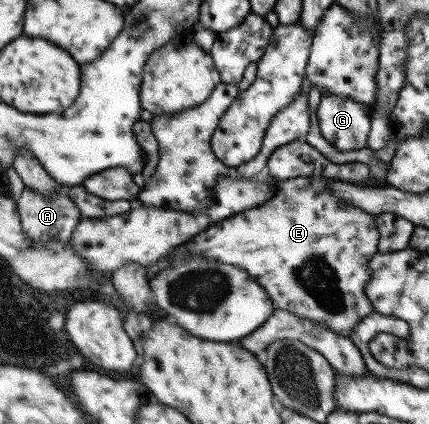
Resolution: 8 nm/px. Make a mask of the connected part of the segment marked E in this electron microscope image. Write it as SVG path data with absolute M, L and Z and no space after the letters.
M295 177L293 180L279 181L277 185L279 188L277 188L277 192L275 192L273 198L267 199L263 204L251 208L251 210L247 210L247 212L238 212L235 216L231 216L231 218L214 222L213 226L204 228L202 232L199 232L199 234L185 242L185 244L172 250L172 252L169 252L168 256L157 261L155 265L149 266L146 273L147 282L158 270L164 269L169 265L183 264L185 260L191 258L191 255L201 254L201 258L211 258L218 263L227 265L233 264L233 266L247 271L247 274L250 274L252 277L255 276L262 289L268 294L268 299L271 301L271 305L273 305L274 309L286 310L299 318L307 318L312 320L312 322L321 322L325 328L332 330L335 334L338 334L338 336L349 337L354 331L355 325L372 311L371 304L364 293L364 284L367 282L368 276L370 275L367 262L369 262L370 256L373 256L375 251L378 250L377 242L379 242L379 233L377 233L373 220L374 215L367 214L364 210L352 204L347 204L340 200L340 198L336 198L330 191L330 188L328 188L326 182L327 179L321 177Z

